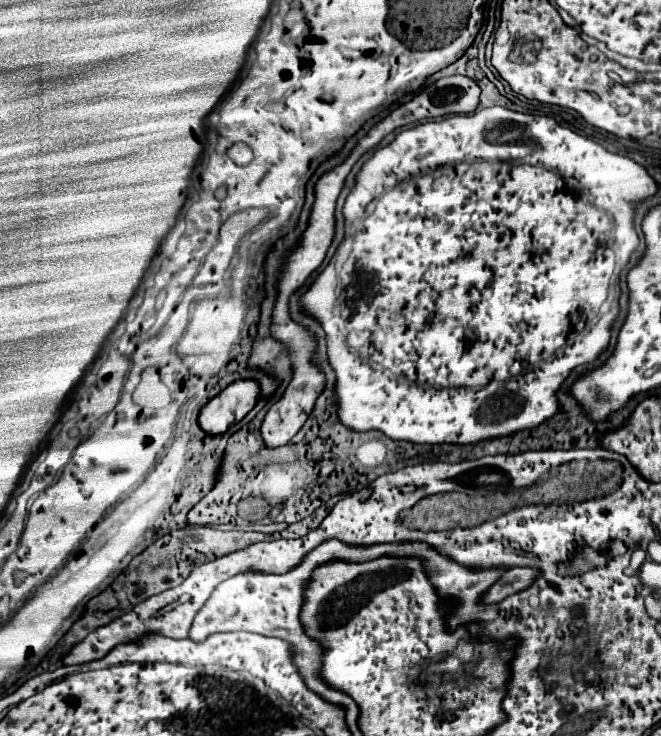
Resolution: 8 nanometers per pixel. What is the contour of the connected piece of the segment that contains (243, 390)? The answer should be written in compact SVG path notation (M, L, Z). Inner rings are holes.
M239 379L213 397L199 415L199 425L209 435L221 435L239 423L257 403L261 385L255 379Z

